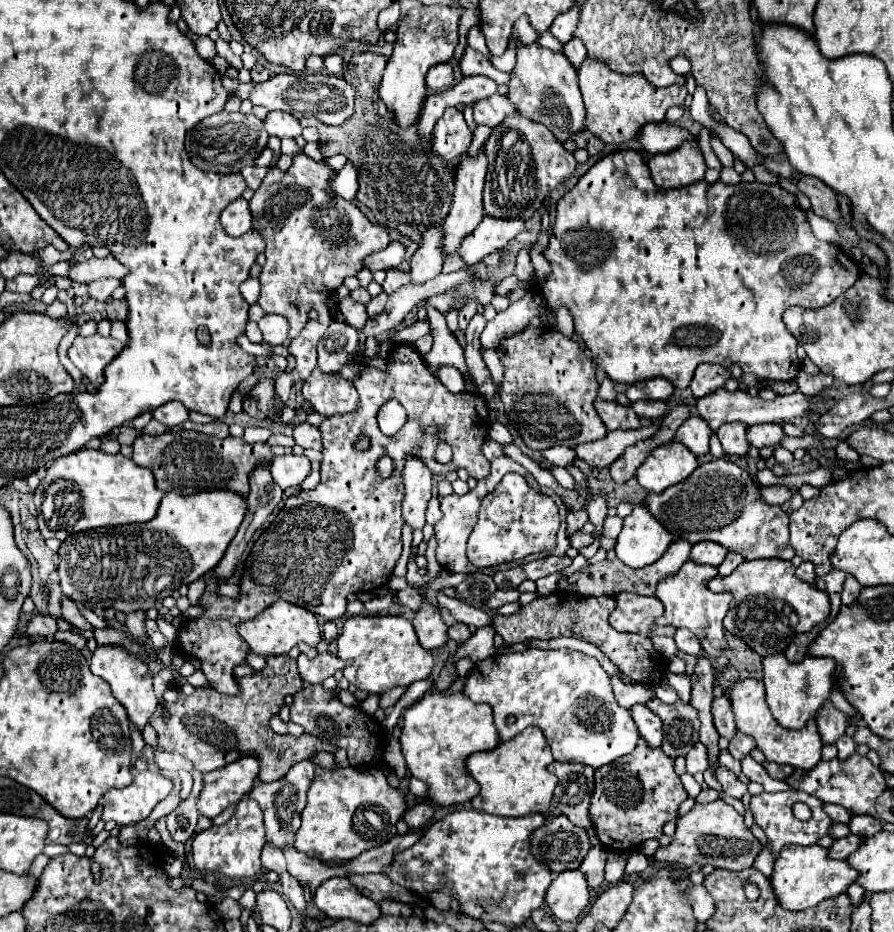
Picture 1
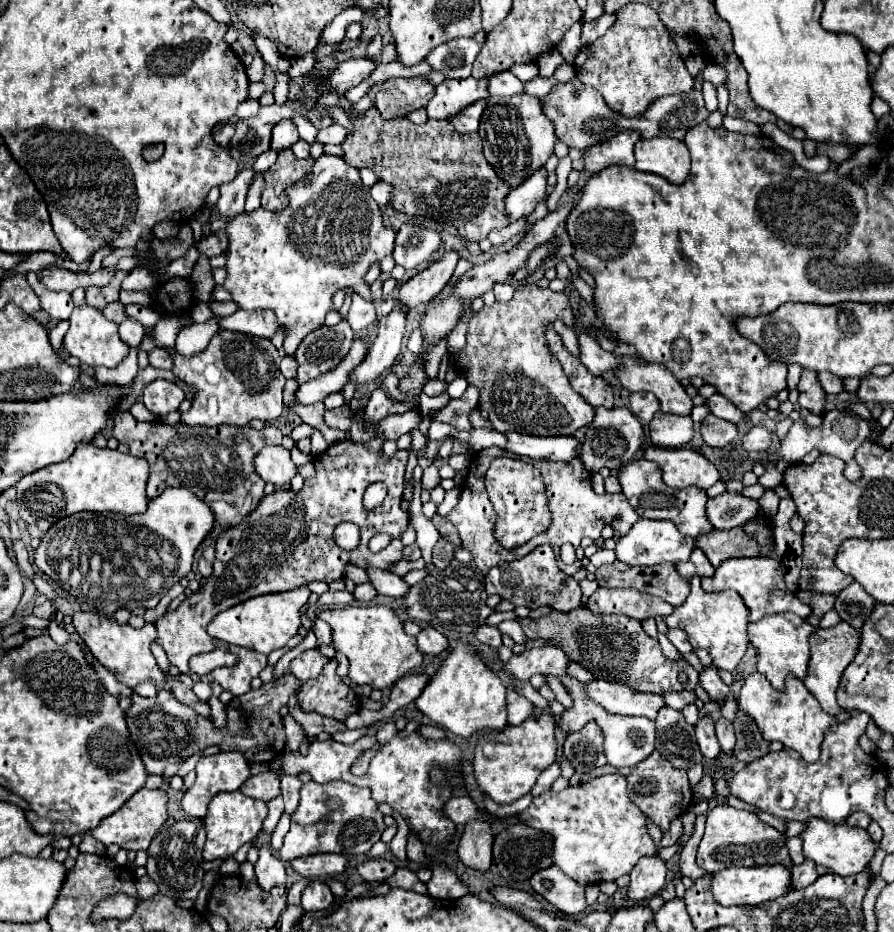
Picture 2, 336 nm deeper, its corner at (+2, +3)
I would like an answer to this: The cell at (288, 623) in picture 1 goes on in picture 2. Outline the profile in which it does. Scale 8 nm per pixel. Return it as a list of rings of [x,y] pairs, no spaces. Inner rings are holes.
[[[306,586],[290,590],[290,592],[278,592],[278,594],[266,594],[266,596],[256,596],[240,606],[232,606],[218,614],[210,624],[208,624],[208,634],[224,640],[228,644],[252,648],[262,654],[270,654],[272,650],[284,648],[286,642],[298,634],[300,630],[300,608],[308,602],[310,590]]]

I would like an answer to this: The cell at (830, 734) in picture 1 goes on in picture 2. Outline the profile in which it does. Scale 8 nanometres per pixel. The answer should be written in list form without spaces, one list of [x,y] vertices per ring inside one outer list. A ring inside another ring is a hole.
[[[838,622],[832,628],[816,628],[810,636],[810,664],[808,664],[808,676],[804,680],[806,688],[810,688],[810,692],[816,696],[816,700],[820,702],[820,706],[824,708],[824,712],[836,716],[842,712],[842,708],[836,702],[836,690],[840,684],[840,676],[842,670],[852,662],[856,648],[858,648],[858,640],[860,640],[860,630],[852,628],[850,624]]]

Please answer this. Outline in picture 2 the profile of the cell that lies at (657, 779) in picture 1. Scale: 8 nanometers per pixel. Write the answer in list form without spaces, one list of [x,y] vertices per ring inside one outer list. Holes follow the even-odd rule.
[[[652,752],[646,760],[642,760],[640,764],[636,766],[628,766],[628,768],[616,768],[614,772],[620,772],[624,774],[624,778],[628,780],[628,794],[630,794],[630,800],[640,806],[642,814],[652,820],[654,824],[660,826],[662,832],[668,830],[670,826],[670,820],[680,816],[682,812],[686,812],[692,804],[692,790],[690,790],[690,784],[688,784],[688,776],[686,776],[686,770],[682,768],[672,768],[672,764],[662,758],[658,752]]]

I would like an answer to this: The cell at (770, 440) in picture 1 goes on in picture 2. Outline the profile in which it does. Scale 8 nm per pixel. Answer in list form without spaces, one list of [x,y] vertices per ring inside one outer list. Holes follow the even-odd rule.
[[[720,394],[710,396],[710,398],[708,398],[708,406],[710,406],[710,410],[712,410],[714,416],[724,418],[724,420],[728,420],[728,422],[732,422],[732,424],[740,424],[740,422],[748,420],[748,416],[746,416],[744,412],[740,412],[730,400],[726,400],[726,398],[720,396]]]

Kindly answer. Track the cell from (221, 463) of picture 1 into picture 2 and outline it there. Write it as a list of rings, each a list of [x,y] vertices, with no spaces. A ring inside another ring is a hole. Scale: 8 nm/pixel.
[[[120,410],[114,416],[114,438],[126,444],[132,456],[140,456],[150,464],[148,498],[160,496],[168,486],[188,488],[210,506],[220,526],[236,526],[256,510],[264,496],[264,480],[254,470],[254,458],[264,446],[282,444],[282,432],[272,424],[266,424],[262,430],[250,426],[168,426],[158,420],[138,422],[128,410]]]

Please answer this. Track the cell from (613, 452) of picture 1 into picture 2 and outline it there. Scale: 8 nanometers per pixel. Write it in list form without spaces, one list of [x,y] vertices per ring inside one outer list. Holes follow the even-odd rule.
[[[506,432],[508,446],[506,450],[516,456],[528,456],[536,460],[552,462],[570,462],[580,456],[580,442],[574,436],[528,436],[520,432]]]

